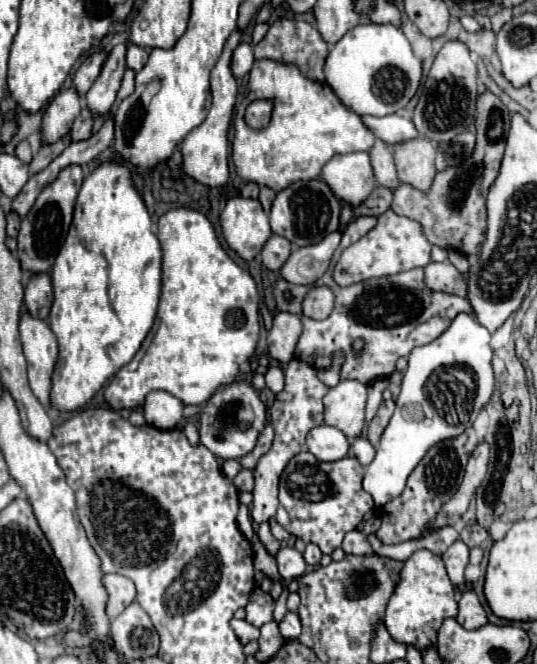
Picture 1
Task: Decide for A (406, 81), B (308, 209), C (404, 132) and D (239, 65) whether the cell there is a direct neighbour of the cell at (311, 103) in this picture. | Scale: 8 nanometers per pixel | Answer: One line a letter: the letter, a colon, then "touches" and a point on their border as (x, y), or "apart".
A: touches (341, 101)
B: touches (297, 181)
C: touches (368, 128)
D: touches (251, 67)

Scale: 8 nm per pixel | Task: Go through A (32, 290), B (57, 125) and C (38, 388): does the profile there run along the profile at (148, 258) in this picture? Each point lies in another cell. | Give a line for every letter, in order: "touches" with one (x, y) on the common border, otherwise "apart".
A: touches (53, 296)
B: apart
C: touches (55, 363)

